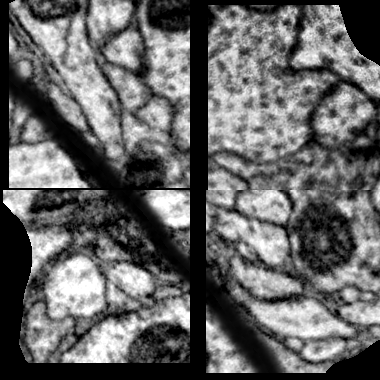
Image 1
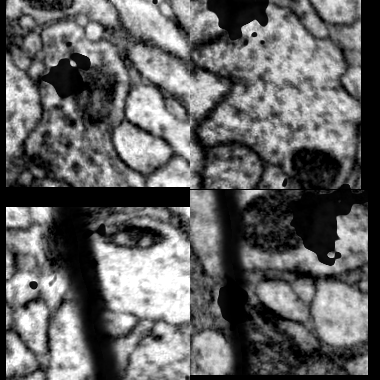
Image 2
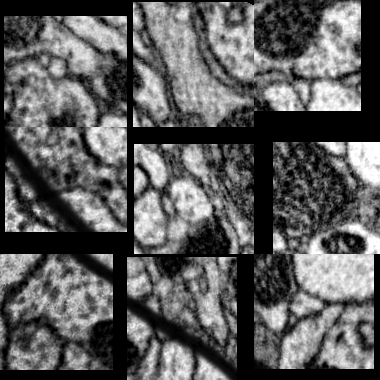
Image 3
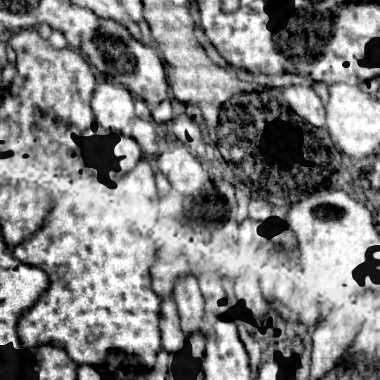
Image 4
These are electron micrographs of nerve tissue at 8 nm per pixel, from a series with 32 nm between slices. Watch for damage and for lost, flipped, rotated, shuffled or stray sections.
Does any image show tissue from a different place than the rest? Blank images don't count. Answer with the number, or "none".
none

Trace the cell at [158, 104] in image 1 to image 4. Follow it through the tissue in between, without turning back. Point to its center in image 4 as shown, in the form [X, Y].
[163, 277]

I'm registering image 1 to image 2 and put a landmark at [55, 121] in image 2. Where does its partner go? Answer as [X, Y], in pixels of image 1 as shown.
[355, 190]

